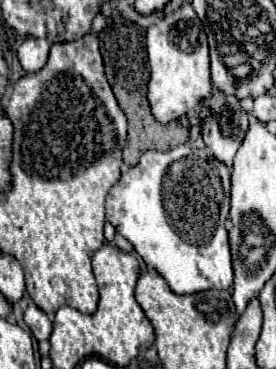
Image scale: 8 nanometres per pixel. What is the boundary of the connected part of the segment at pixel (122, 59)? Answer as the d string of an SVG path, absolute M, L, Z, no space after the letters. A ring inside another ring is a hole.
M115 20L105 30L99 32L101 40L101 54L105 60L105 72L113 94L129 120L129 138L123 150L123 162L127 166L135 166L139 156L145 150L171 150L189 140L189 130L183 128L179 122L159 124L153 114L149 114L149 102L145 102L145 86L149 82L149 64L145 54L145 28L129 22L129 20Z

